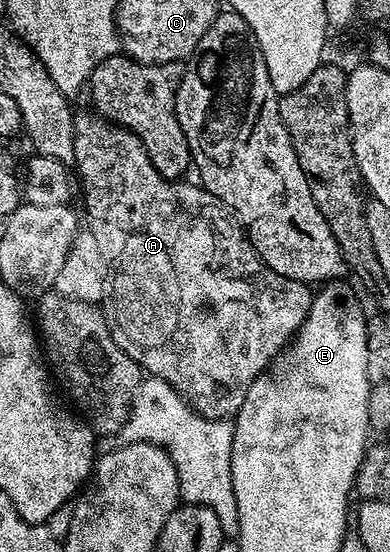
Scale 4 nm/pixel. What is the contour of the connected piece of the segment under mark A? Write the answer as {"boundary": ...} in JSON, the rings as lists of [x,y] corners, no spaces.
{"boundary":[[[77,112],[72,119],[72,126],[76,132],[74,139],[74,169],[78,174],[78,181],[84,184],[84,213],[88,216],[86,228],[92,232],[94,239],[98,239],[98,248],[102,251],[102,259],[108,268],[108,288],[106,290],[106,316],[108,329],[112,332],[114,343],[130,355],[145,374],[161,377],[174,391],[178,391],[181,397],[192,408],[199,411],[204,417],[217,419],[231,418],[242,407],[246,399],[246,393],[258,379],[258,375],[267,369],[284,346],[295,338],[296,333],[302,327],[306,315],[312,306],[313,290],[305,282],[295,281],[286,275],[278,275],[256,254],[255,247],[244,232],[244,226],[240,224],[239,217],[199,183],[187,185],[184,179],[169,179],[163,177],[150,163],[150,155],[146,147],[142,147],[142,139],[134,135],[128,129],[120,125],[114,125],[111,121],[105,121],[95,112]]]}

